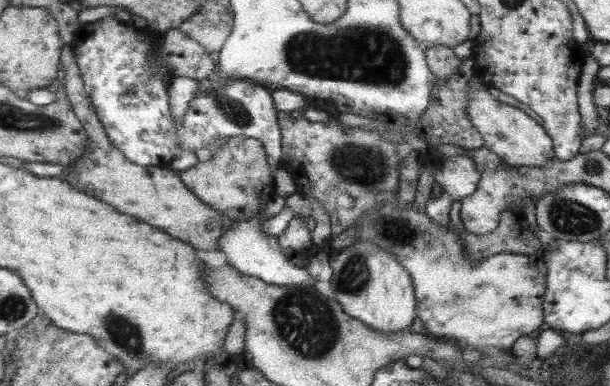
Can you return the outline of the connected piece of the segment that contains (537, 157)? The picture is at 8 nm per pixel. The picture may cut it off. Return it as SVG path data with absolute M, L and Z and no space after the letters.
M483 85L483 89L468 91L469 103L467 114L471 122L478 127L485 142L484 147L501 157L505 163L517 166L545 167L555 156L553 139L546 133L546 129L536 116L530 116L526 111L499 102L489 93L489 88Z

